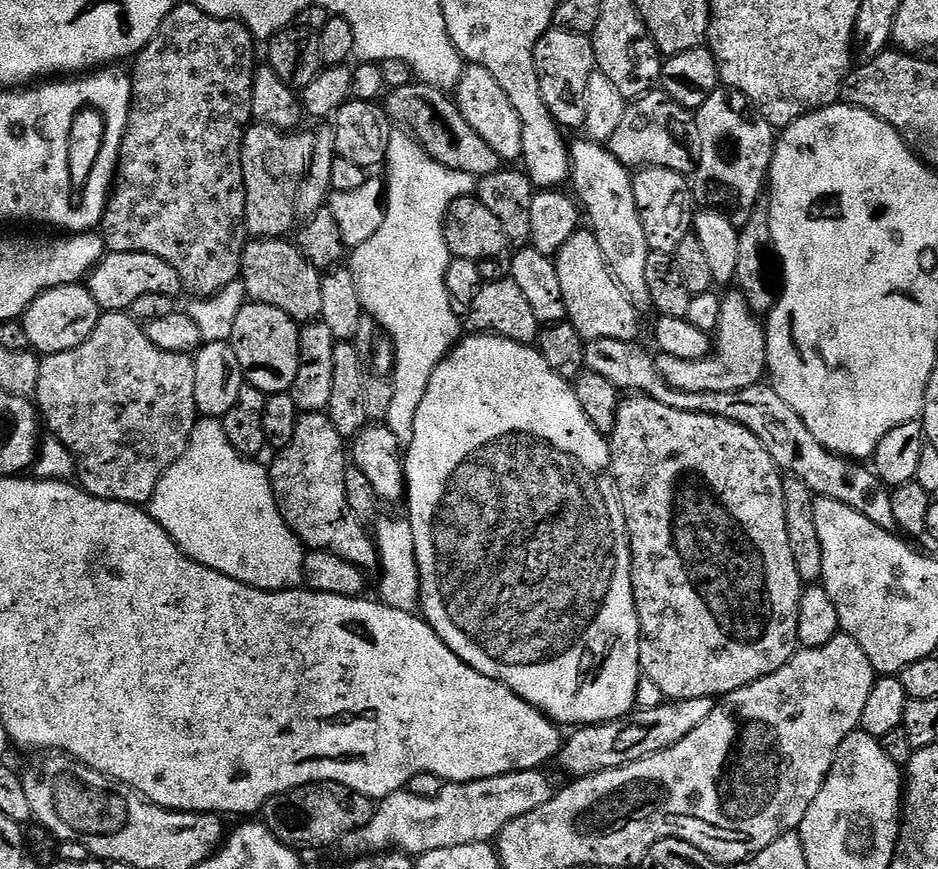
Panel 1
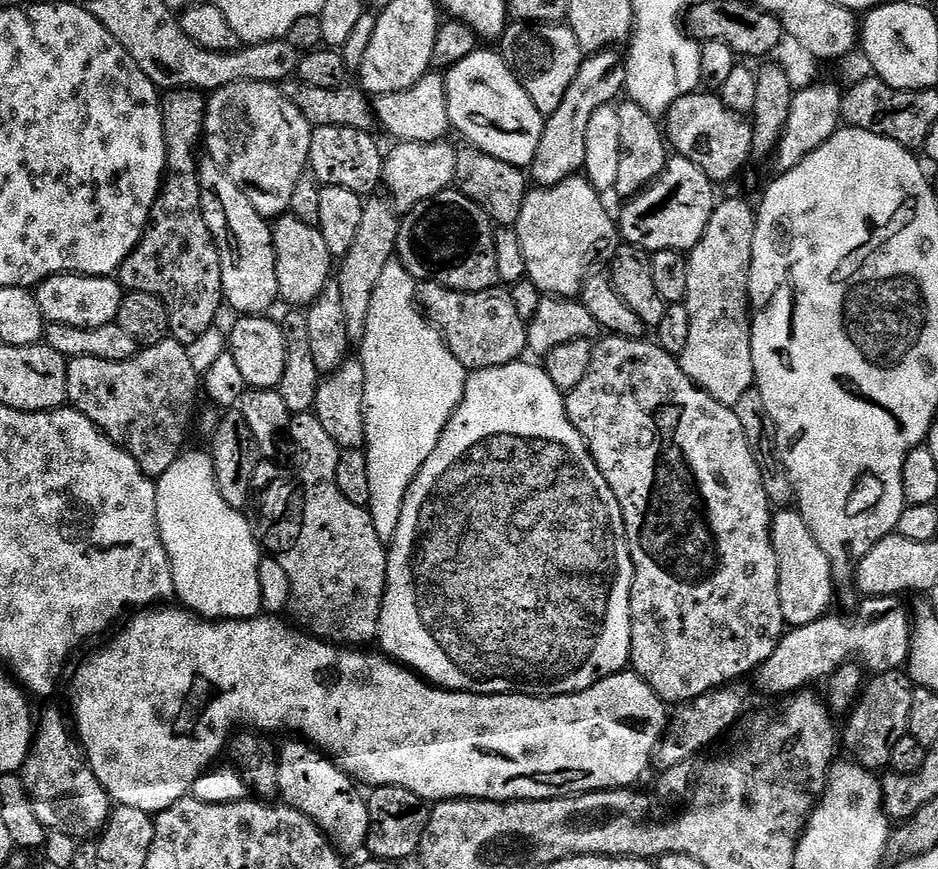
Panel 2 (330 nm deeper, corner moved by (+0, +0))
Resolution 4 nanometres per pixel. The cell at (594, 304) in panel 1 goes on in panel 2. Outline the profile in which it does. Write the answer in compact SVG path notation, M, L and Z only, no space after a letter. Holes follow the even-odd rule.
M583 175L571 176L566 182L549 188L533 187L529 191L526 202L522 206L522 214L518 214L518 222L514 226L518 238L522 242L522 252L526 254L527 279L532 280L544 296L579 297L588 277L597 271L599 264L607 265L620 249L621 231L614 216L608 213L604 205L605 198L592 181Z

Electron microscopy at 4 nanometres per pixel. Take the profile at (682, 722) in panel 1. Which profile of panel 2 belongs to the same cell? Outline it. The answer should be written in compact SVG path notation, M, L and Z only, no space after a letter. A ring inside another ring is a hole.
M873 596L865 599L854 614L829 614L801 628L785 631L774 654L760 665L754 679L766 695L788 698L812 686L808 684L827 681L845 664L859 662L872 674L903 669L910 654L913 617L904 602L899 596Z

